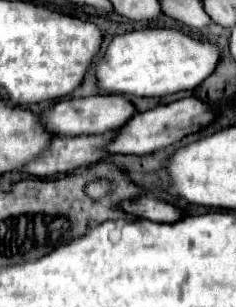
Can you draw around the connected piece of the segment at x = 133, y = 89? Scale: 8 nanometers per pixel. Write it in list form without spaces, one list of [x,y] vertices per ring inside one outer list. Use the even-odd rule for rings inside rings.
[[[142,29],[112,39],[104,57],[96,65],[96,77],[102,93],[128,97],[164,97],[178,91],[196,89],[210,77],[220,61],[220,47],[196,41],[176,29]]]

